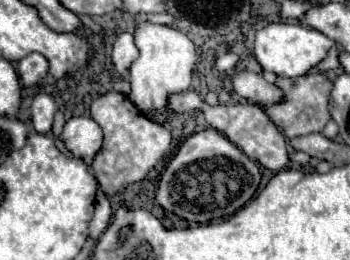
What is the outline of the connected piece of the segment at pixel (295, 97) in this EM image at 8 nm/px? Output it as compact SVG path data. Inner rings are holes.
M310 72L298 78L278 78L276 86L280 86L284 90L284 102L276 104L276 106L262 106L266 110L266 114L270 116L270 120L286 134L286 138L298 138L298 136L308 136L312 132L322 132L326 122L330 120L330 112L328 112L328 96L332 90L332 82L318 74L318 72Z

